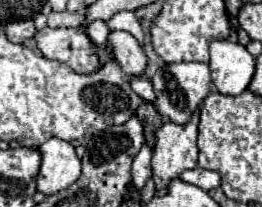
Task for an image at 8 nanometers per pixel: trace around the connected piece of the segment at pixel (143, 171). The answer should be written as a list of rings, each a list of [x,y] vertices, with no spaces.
[[[144,144],[142,150],[138,152],[138,156],[132,162],[132,184],[136,188],[144,188],[144,184],[148,182],[148,178],[152,176],[152,168],[150,168],[150,160],[152,160],[152,150]]]

